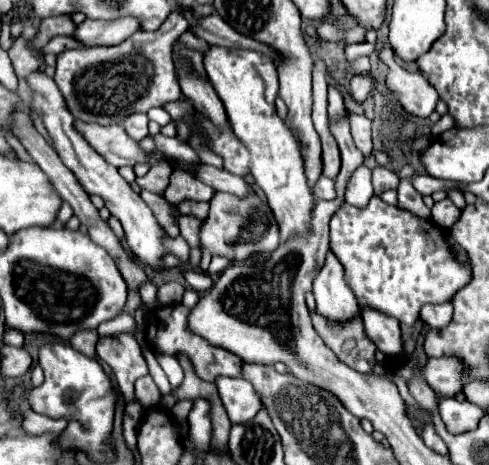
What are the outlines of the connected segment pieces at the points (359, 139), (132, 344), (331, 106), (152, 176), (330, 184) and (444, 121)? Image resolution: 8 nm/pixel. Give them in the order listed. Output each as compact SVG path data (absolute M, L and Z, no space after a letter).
M352 114L352 138L364 158L372 156L372 124L366 116Z
M130 334L100 338L96 344L96 352L112 368L126 402L134 400L132 384L140 376L148 374L146 360L142 356L142 348L136 342L136 338Z
M334 86L328 88L328 116L340 116L340 112L344 112L344 98L342 92Z
M158 164L158 166L152 166L150 172L144 178L136 178L136 182L138 182L138 186L142 190L162 194L166 190L166 186L168 186L170 174L172 174L172 168L168 164Z
M320 176L316 186L314 186L314 196L320 200L334 200L336 198L336 188L334 188L334 180Z
M444 114L444 116L438 120L438 124L434 124L434 128L432 128L432 136L436 138L436 136L440 136L442 132L446 132L446 130L450 130L450 128L454 128L454 126L456 126L454 118L452 118L450 114Z

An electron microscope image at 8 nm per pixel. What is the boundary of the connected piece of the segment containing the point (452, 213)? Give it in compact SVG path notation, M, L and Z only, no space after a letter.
M448 198L434 202L432 206L432 220L440 224L444 230L450 230L452 224L458 220L458 216L460 216L460 210Z

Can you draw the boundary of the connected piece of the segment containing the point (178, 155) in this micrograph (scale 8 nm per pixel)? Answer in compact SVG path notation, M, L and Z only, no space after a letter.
M156 134L154 140L156 140L156 150L164 152L168 158L174 158L174 160L184 162L184 164L196 164L196 162L200 162L198 154L186 142L178 140L178 138L168 138L164 134Z

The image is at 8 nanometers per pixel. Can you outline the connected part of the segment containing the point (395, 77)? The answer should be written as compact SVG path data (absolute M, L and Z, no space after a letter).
M384 48L378 52L380 60L388 66L386 84L396 94L400 106L412 116L430 116L438 104L438 92L422 74L412 74L398 66L392 58L392 48Z

